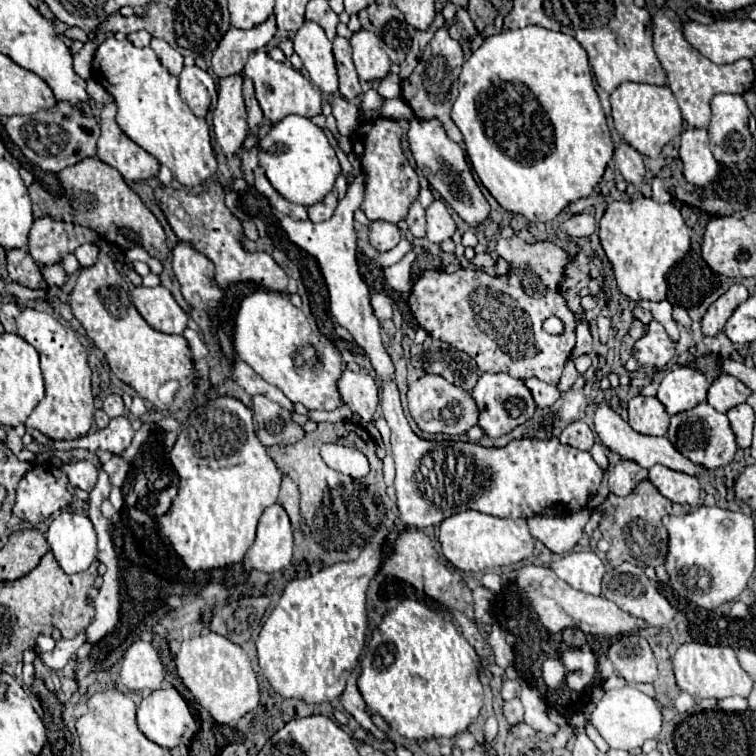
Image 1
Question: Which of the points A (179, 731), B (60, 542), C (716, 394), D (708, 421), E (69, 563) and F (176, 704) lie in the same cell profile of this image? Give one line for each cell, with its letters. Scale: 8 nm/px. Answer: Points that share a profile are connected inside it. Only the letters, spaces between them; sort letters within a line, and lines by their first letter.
A F
B E
C
D

